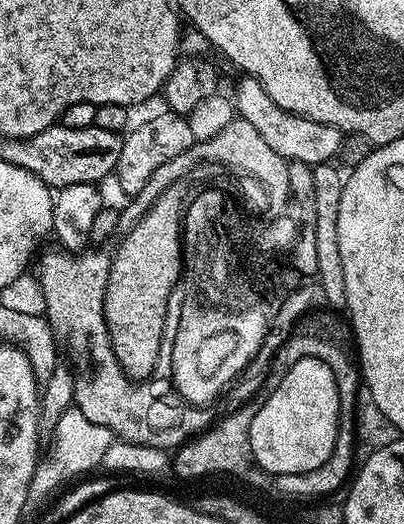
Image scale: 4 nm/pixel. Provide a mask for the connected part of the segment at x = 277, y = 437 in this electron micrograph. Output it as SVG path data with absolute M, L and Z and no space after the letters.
M318 356L305 357L295 362L288 370L287 376L266 397L268 398L262 405L257 405L255 414L251 418L250 444L255 465L275 478L282 474L304 474L328 462L334 443L338 440L340 410L338 379L334 376L329 363L325 359L322 361Z

